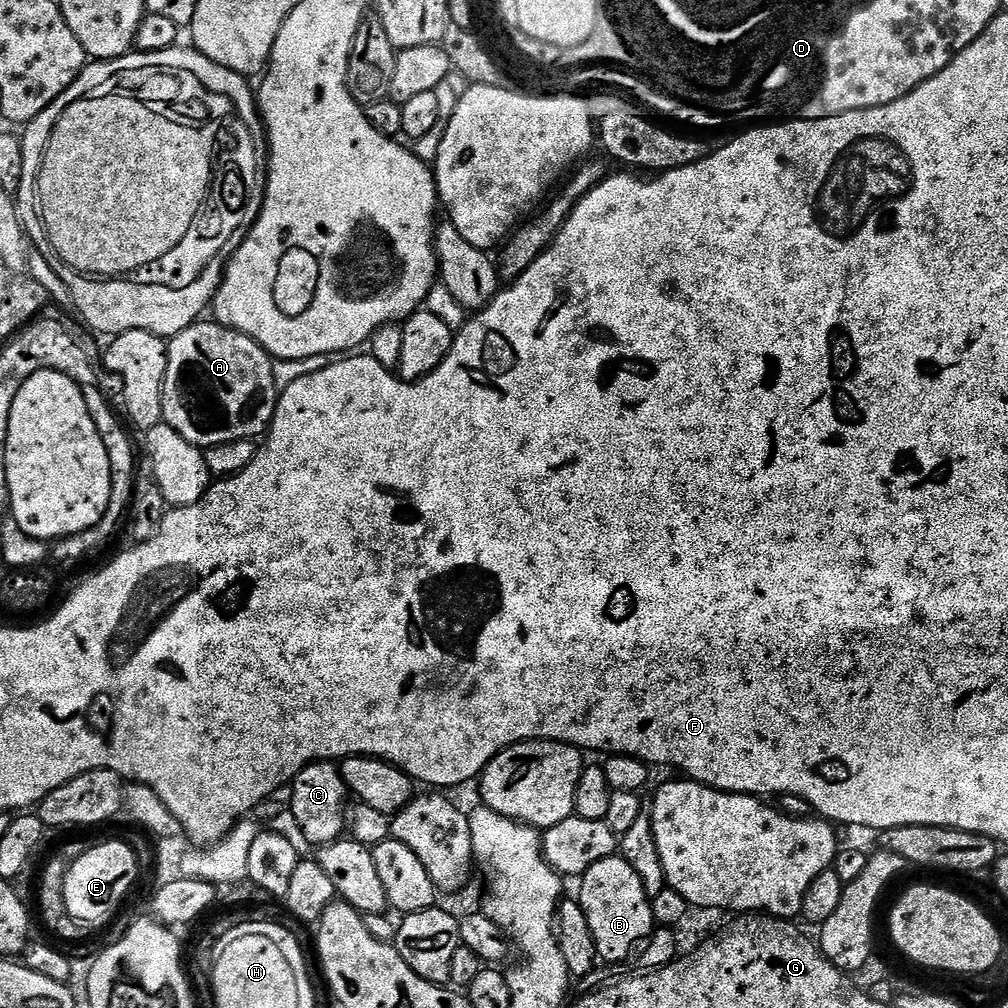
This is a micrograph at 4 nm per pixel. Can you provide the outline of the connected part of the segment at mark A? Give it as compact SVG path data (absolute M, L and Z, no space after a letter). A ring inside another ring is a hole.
M204 318L167 341L168 361L162 386L163 423L169 424L186 442L203 450L222 442L256 440L272 426L278 391L274 382L273 357L246 334Z

